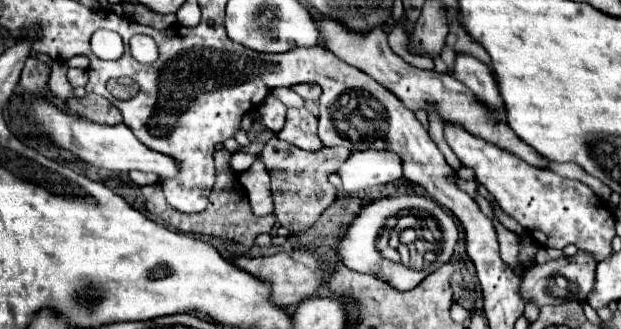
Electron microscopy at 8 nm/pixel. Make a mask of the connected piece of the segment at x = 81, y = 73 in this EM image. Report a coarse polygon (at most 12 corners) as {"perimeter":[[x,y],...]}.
{"perimeter":[[80,68],[68,69],[68,81],[73,87],[85,86],[88,73]]}

